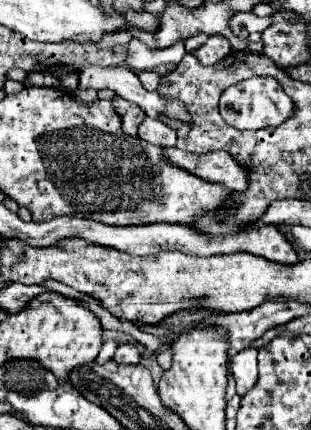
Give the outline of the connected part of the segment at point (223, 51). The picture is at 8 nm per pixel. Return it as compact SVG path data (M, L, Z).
M208 37L208 41L204 45L200 45L196 51L192 51L192 55L206 65L214 65L218 61L222 61L226 55L230 53L230 43L226 37Z

